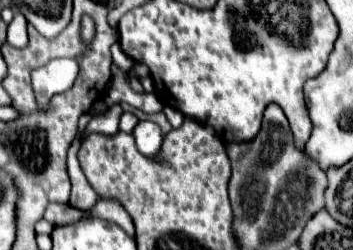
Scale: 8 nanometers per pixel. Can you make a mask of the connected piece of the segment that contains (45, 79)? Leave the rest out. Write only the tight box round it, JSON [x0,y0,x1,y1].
[34,59,78,111]

